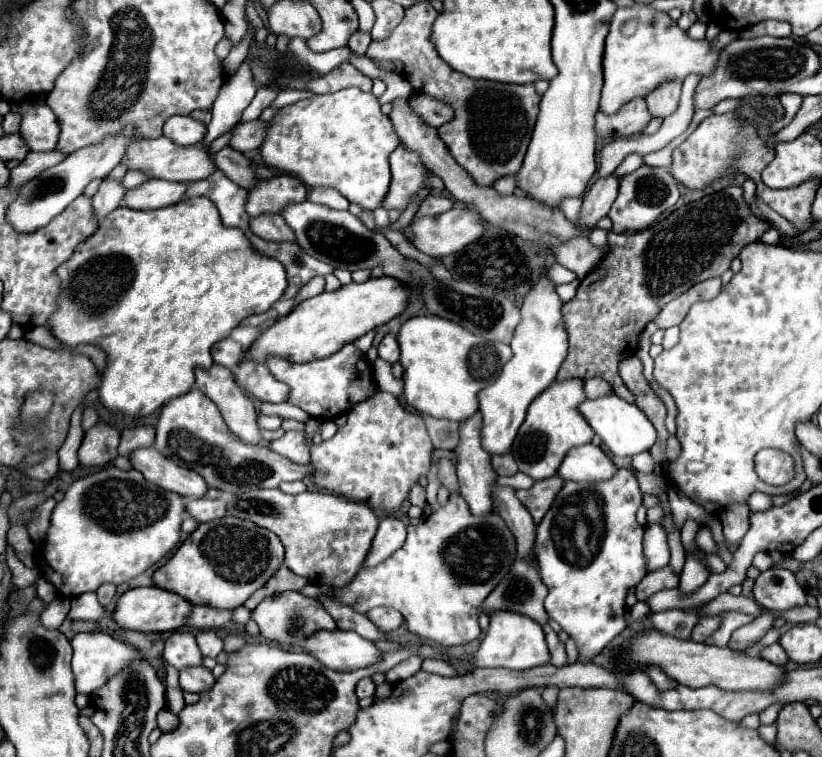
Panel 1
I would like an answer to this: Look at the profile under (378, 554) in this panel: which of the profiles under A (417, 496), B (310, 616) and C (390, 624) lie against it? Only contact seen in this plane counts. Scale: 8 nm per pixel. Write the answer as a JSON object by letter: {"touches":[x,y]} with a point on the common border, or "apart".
{"A":"apart","B":"apart","C":"apart"}

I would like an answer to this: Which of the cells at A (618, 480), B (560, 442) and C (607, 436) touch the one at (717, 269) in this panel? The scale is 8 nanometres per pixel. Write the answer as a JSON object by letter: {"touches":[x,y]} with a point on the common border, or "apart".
{"A":"apart","B":{"touches":[570,377]},"C":{"touches":[622,398]}}

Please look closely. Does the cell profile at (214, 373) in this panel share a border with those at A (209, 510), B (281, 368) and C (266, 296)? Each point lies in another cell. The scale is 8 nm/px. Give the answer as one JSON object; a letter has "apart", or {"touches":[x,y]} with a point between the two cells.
{"A":"apart","B":"apart","C":{"touches":[196,370]}}

